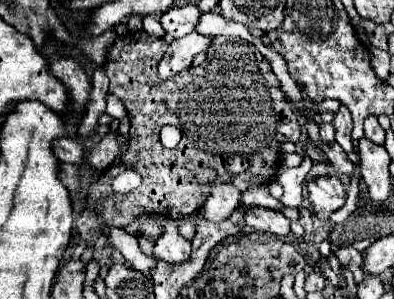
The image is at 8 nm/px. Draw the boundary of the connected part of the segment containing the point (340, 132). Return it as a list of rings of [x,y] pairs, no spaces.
[[[344,104],[340,106],[340,110],[334,116],[334,128],[336,128],[336,142],[346,150],[352,152],[352,116],[348,112],[348,108],[344,108]]]

